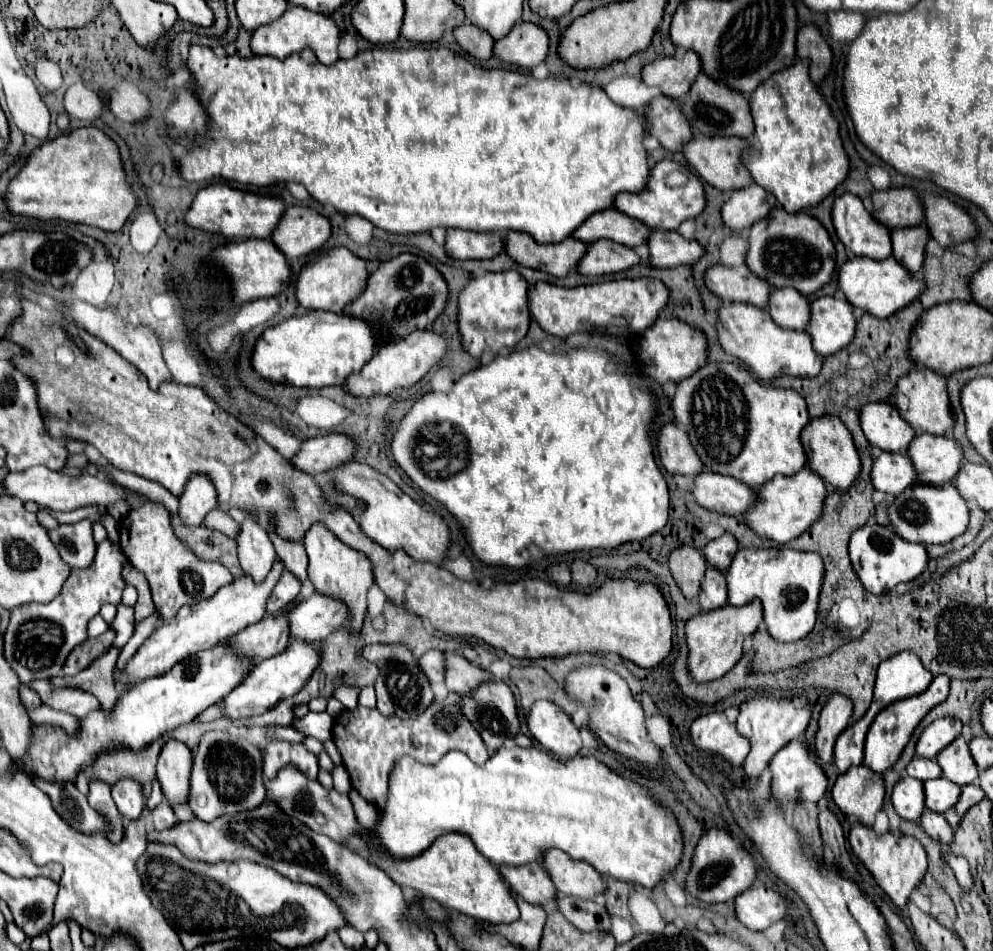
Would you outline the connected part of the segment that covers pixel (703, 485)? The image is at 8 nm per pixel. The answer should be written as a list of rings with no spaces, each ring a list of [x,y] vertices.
[[[702,471],[692,489],[698,505],[734,517],[744,515],[744,509],[752,503],[752,491],[754,489],[740,485],[734,477],[724,477],[712,471]]]

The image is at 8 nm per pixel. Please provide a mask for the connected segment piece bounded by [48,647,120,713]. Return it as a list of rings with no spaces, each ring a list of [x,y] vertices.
[[[110,647],[102,657],[98,657],[88,669],[80,671],[78,675],[74,675],[74,677],[50,677],[48,681],[54,687],[70,687],[70,689],[80,689],[80,691],[96,695],[102,709],[109,713],[120,697],[119,691],[116,691],[116,683],[112,679],[112,671],[116,667],[118,653],[120,653],[120,649]]]

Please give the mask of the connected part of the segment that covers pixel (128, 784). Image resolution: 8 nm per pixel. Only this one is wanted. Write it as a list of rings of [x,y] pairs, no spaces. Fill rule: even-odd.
[[[122,779],[122,781],[116,781],[116,785],[112,785],[112,799],[118,811],[128,819],[138,819],[142,811],[144,799],[140,789],[142,789],[140,783],[134,779]]]

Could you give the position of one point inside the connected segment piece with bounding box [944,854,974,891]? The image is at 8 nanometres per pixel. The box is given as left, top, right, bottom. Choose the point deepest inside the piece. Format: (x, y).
(960, 866)

